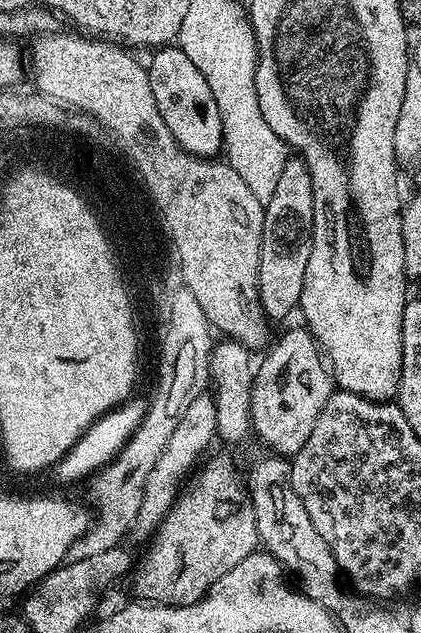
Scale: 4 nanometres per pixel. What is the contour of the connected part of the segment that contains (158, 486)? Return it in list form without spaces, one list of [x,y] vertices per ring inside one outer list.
[[[206,393],[191,401],[187,413],[183,413],[183,421],[179,421],[175,433],[171,433],[171,441],[167,441],[167,449],[163,449],[158,464],[155,465],[155,469],[151,469],[151,477],[147,477],[147,486],[143,489],[143,505],[139,505],[139,513],[133,522],[131,539],[144,544],[156,532],[182,494],[181,482],[185,478],[186,480],[190,478],[189,470],[202,462],[201,454],[215,443],[216,439],[217,410],[212,394]]]

